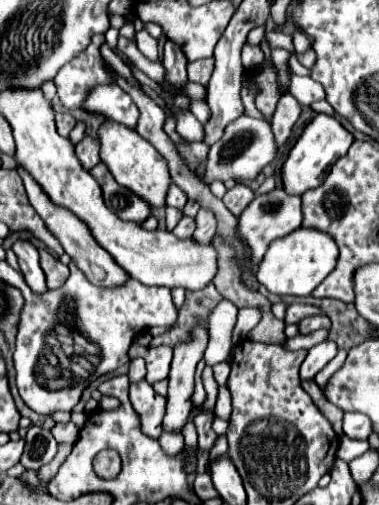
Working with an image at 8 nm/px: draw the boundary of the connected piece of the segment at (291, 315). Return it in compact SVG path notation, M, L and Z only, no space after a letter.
M290 304L288 310L286 310L286 324L292 324L292 322L300 322L304 316L310 316L310 314L318 314L322 310L314 308L314 306L308 306L308 304Z

